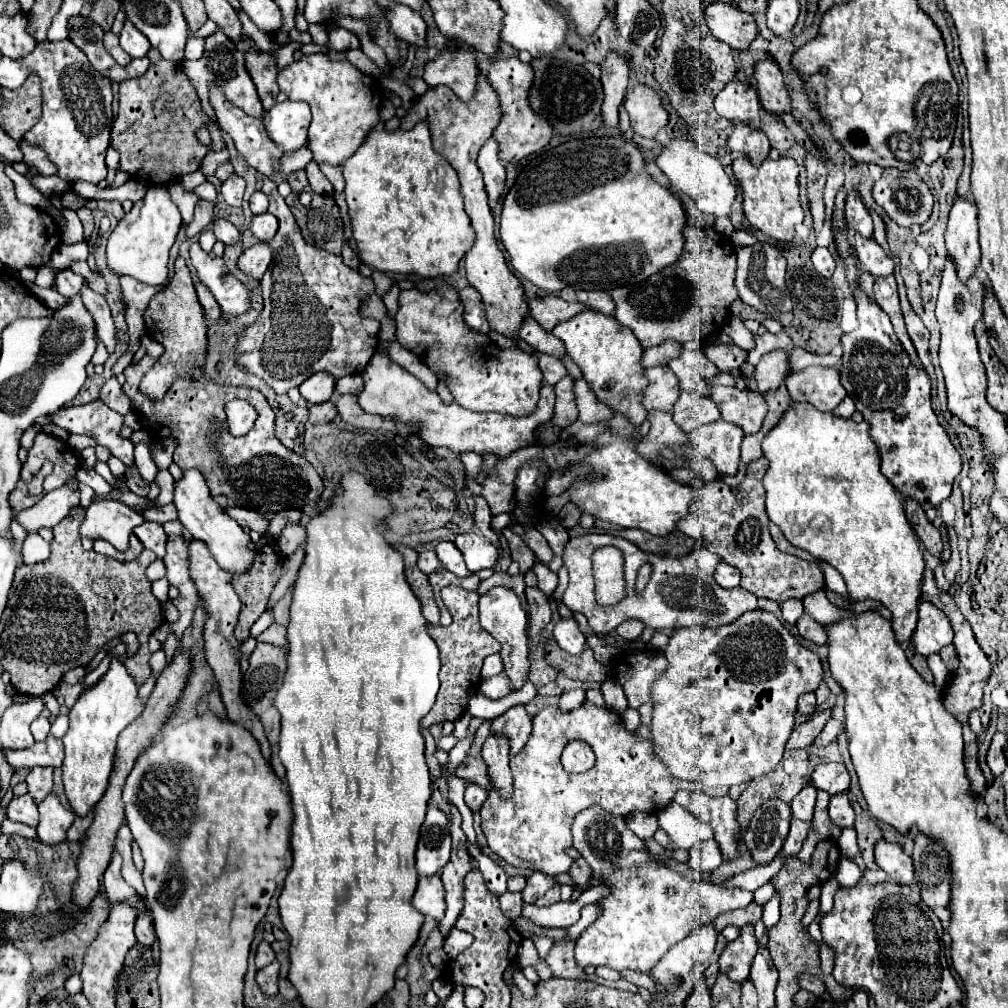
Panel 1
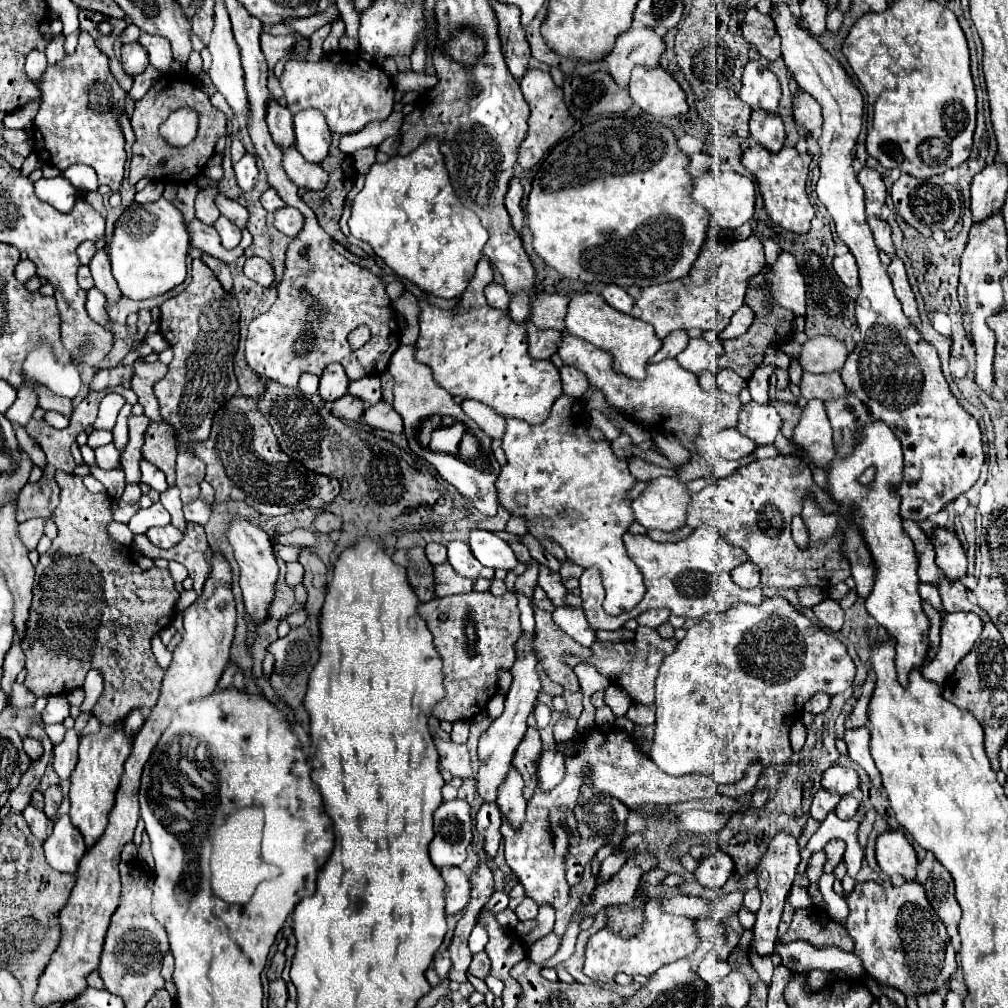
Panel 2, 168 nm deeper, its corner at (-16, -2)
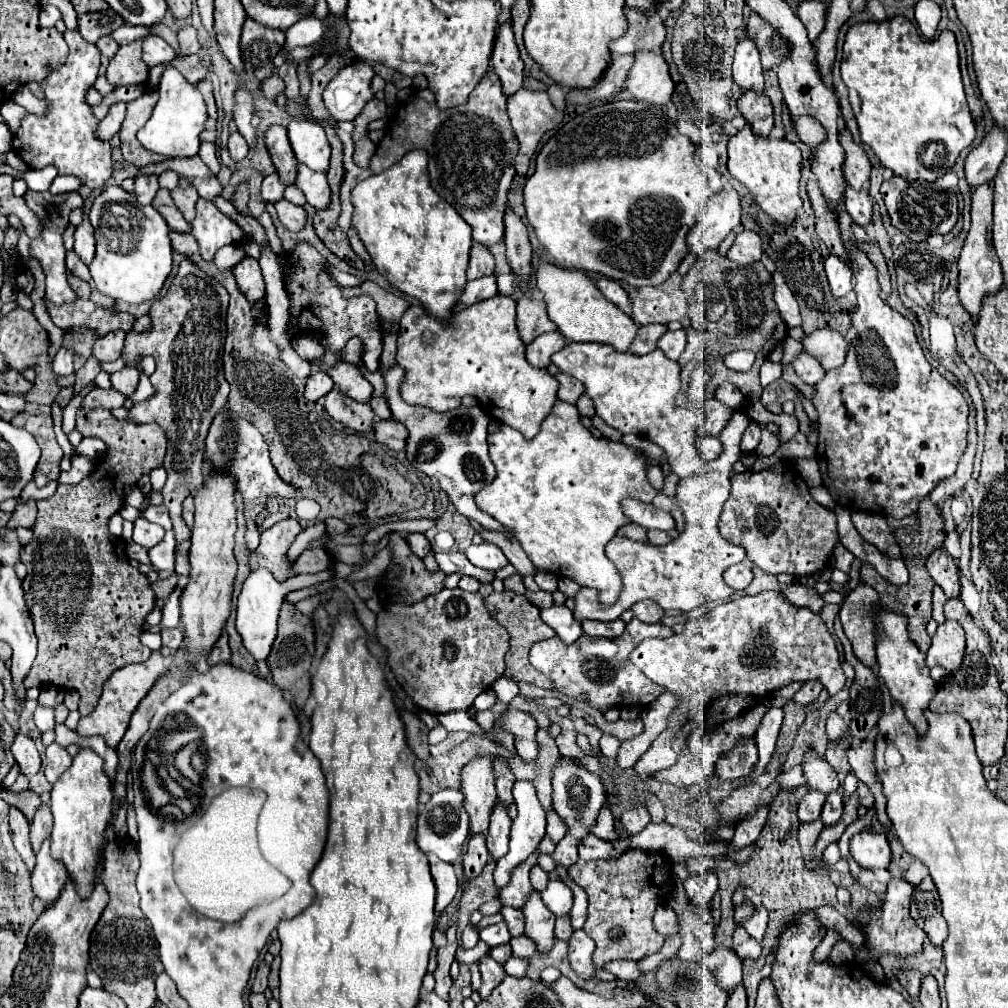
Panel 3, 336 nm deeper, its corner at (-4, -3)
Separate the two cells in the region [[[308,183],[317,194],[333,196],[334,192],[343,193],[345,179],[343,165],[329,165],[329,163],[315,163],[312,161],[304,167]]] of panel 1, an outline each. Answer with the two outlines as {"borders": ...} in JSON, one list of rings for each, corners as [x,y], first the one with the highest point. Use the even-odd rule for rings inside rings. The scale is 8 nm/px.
{"borders":[[[[312,161],[308,163],[306,167],[304,167],[305,168],[304,171],[306,171],[307,175],[306,177],[308,177],[309,180],[308,183],[310,183],[310,186],[312,187],[312,190],[315,191],[315,193],[321,195],[323,194],[330,195],[332,197],[334,194],[332,184],[322,173],[318,165],[319,165],[318,163]]],[[[320,163],[318,165],[322,173],[332,184],[334,192],[343,193],[345,187],[345,179],[343,177],[343,165],[329,165],[329,163]]]]}

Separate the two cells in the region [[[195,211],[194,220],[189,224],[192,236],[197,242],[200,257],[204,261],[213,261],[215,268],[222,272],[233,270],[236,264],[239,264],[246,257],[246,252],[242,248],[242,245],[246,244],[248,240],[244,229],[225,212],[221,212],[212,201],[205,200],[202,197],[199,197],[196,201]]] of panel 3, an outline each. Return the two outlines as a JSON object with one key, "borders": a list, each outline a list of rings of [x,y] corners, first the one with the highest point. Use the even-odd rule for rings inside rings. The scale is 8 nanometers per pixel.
{"borders":[[[[199,197],[195,211],[194,220],[189,224],[204,261],[213,261],[217,250],[223,246],[246,244],[248,239],[244,229],[225,212],[221,212],[212,201]]],[[[227,245],[217,250],[217,255],[213,258],[215,268],[224,272],[233,270],[246,257],[246,252],[242,246]]]]}

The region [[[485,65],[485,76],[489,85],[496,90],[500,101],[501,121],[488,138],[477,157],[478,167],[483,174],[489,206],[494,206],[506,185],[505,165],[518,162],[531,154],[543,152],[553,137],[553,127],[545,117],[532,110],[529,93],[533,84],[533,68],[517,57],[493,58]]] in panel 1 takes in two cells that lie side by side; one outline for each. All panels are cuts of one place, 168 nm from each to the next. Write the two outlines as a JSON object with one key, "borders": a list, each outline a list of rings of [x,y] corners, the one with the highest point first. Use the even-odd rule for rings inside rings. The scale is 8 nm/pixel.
{"borders":[[[[517,57],[493,58],[485,65],[485,76],[489,85],[496,90],[500,101],[501,121],[492,132],[492,138],[498,144],[499,158],[503,164],[518,162],[531,154],[543,152],[553,137],[553,127],[545,117],[532,110],[529,105],[529,93],[533,84],[533,68]]],[[[488,138],[477,157],[478,167],[483,174],[489,206],[494,206],[506,185],[505,164],[499,158],[498,144]]]]}

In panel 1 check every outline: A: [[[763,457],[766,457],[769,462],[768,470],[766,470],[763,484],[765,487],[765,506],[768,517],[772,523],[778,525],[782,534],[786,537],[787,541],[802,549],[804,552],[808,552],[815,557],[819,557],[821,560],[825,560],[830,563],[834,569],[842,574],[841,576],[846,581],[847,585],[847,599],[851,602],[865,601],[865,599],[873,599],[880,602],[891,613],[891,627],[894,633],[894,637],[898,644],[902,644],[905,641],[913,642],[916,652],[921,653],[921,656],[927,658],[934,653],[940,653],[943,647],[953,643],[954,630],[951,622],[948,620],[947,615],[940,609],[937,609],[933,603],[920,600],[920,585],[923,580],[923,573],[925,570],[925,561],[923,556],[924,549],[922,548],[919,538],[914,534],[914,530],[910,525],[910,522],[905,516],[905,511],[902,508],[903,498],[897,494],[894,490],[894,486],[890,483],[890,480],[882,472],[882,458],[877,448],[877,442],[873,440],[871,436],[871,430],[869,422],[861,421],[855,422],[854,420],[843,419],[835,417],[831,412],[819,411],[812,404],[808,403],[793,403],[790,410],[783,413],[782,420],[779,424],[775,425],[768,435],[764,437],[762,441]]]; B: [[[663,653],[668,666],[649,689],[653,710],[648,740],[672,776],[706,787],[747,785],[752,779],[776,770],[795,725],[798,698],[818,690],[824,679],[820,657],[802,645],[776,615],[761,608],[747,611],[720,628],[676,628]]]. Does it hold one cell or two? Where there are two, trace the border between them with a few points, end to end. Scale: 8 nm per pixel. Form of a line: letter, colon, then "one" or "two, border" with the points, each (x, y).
A: two, border (919, 602), (916, 605), (918, 615), (916, 626), (910, 637), (911, 641)
B: one

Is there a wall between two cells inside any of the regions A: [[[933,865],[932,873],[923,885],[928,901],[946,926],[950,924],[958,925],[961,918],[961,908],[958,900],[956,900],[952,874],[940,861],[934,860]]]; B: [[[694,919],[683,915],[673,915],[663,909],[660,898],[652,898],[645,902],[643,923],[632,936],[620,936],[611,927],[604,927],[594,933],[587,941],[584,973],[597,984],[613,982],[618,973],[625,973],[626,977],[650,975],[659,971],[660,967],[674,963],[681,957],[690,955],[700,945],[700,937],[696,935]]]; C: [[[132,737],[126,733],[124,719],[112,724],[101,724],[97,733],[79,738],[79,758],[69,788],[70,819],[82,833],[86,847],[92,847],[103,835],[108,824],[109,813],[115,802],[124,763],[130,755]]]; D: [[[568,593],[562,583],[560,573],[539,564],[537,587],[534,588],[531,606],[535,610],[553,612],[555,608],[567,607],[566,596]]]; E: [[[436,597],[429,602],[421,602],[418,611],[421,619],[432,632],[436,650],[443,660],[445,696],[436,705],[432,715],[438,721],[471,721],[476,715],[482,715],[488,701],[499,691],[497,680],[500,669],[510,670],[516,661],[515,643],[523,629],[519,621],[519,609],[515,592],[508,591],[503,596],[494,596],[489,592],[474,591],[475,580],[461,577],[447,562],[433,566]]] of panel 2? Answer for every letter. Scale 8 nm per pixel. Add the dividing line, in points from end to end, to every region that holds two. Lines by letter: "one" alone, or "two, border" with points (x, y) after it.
A: one
B: one
C: one
D: two, border (537, 586), (547, 596), (555, 607)
E: two, border (473, 590), (446, 596), (436, 596)

